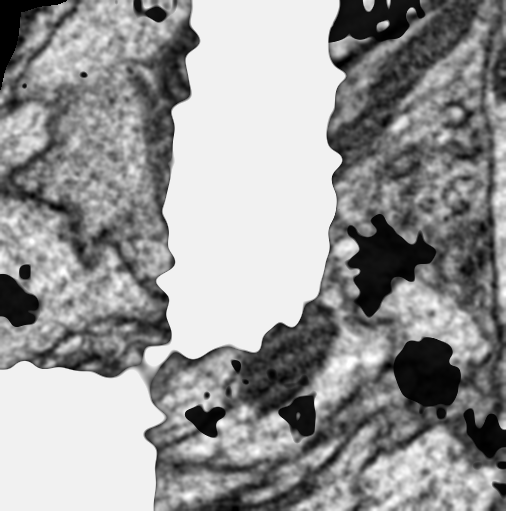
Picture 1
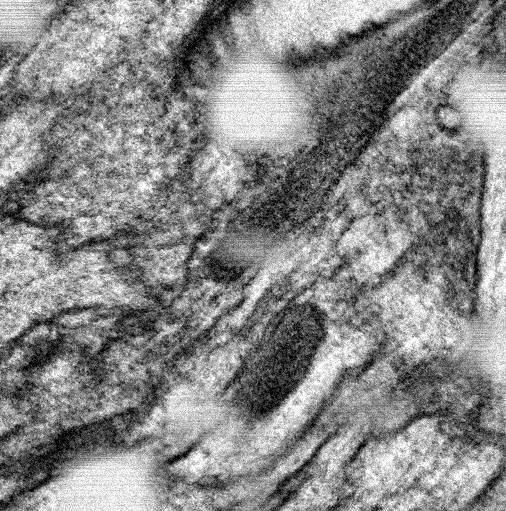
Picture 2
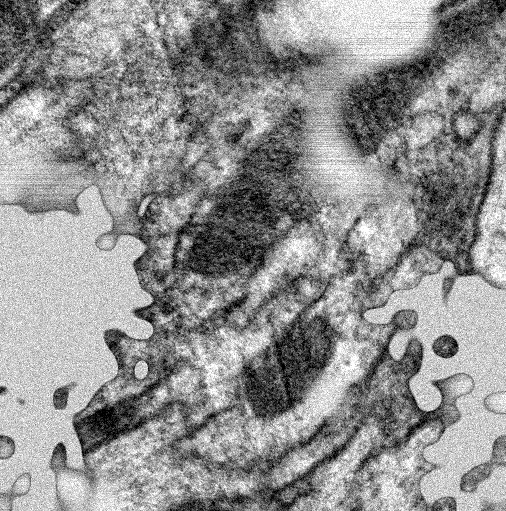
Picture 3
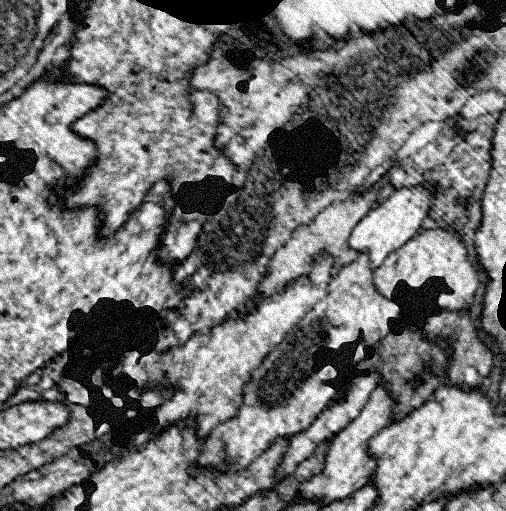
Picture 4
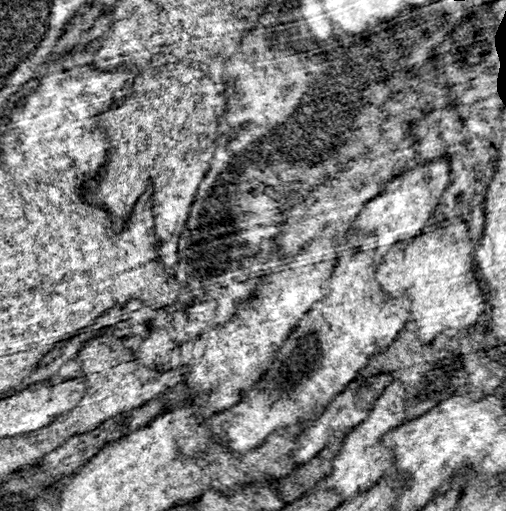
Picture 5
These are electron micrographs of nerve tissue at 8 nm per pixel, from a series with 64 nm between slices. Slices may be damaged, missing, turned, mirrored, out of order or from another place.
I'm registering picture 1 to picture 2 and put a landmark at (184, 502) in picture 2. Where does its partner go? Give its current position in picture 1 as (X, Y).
(191, 480)

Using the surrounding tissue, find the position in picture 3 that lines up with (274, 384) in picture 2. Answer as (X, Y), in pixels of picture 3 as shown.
(277, 395)

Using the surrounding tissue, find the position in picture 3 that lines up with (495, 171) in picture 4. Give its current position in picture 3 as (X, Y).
(495, 179)

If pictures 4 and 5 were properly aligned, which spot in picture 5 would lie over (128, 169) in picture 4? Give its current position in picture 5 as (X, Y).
(122, 178)

